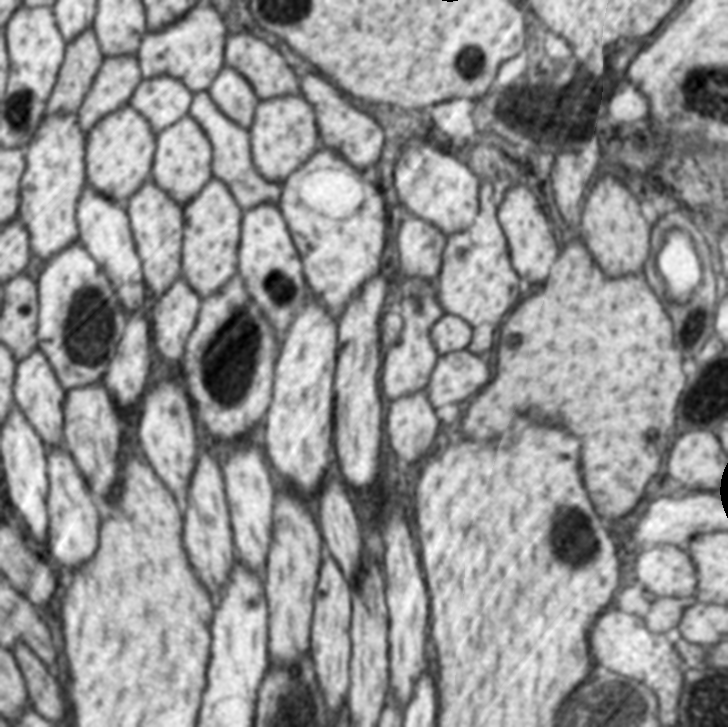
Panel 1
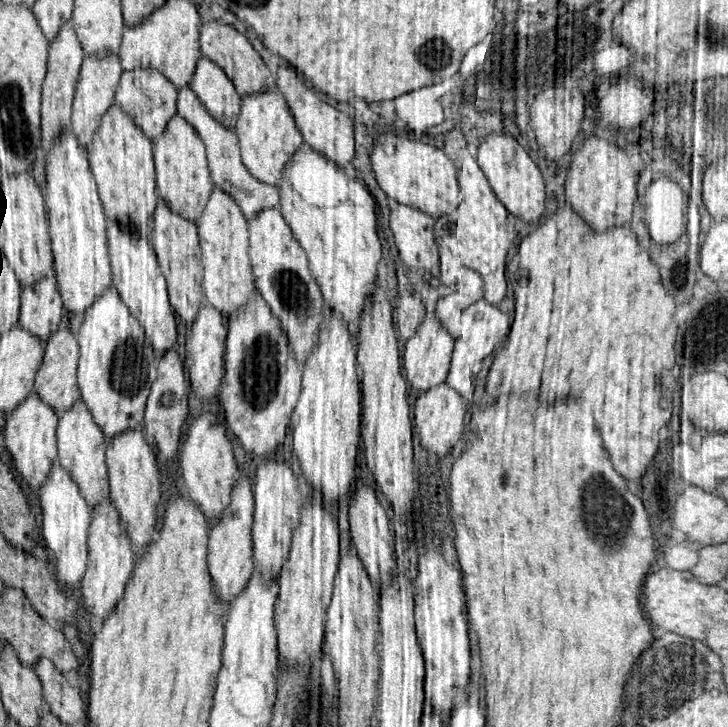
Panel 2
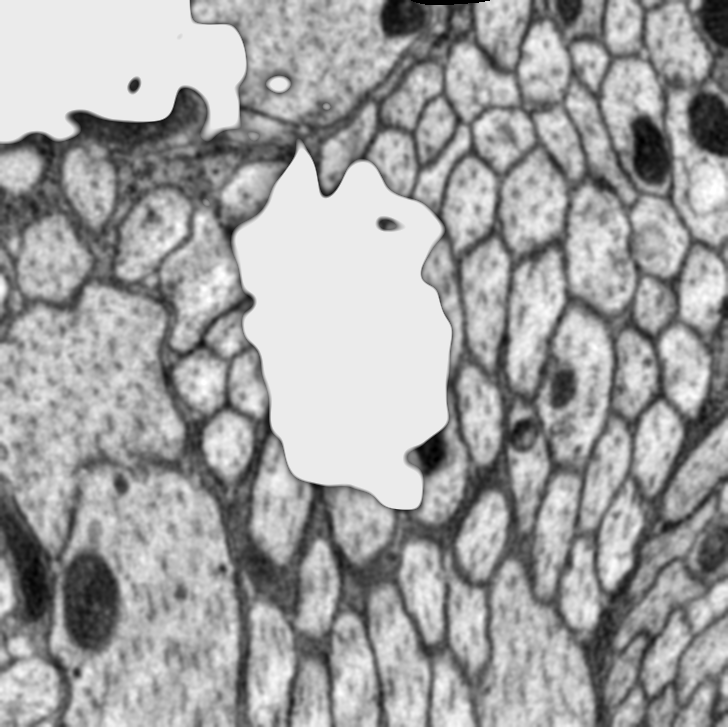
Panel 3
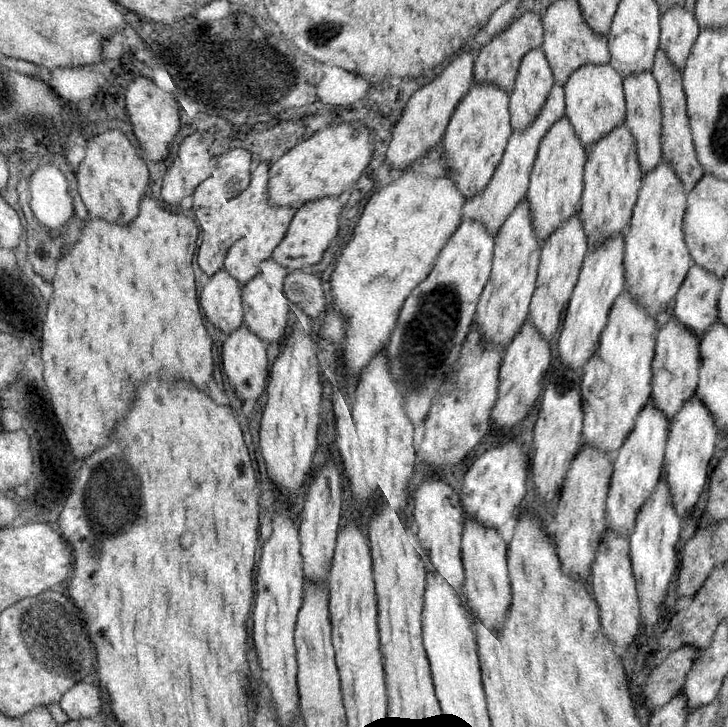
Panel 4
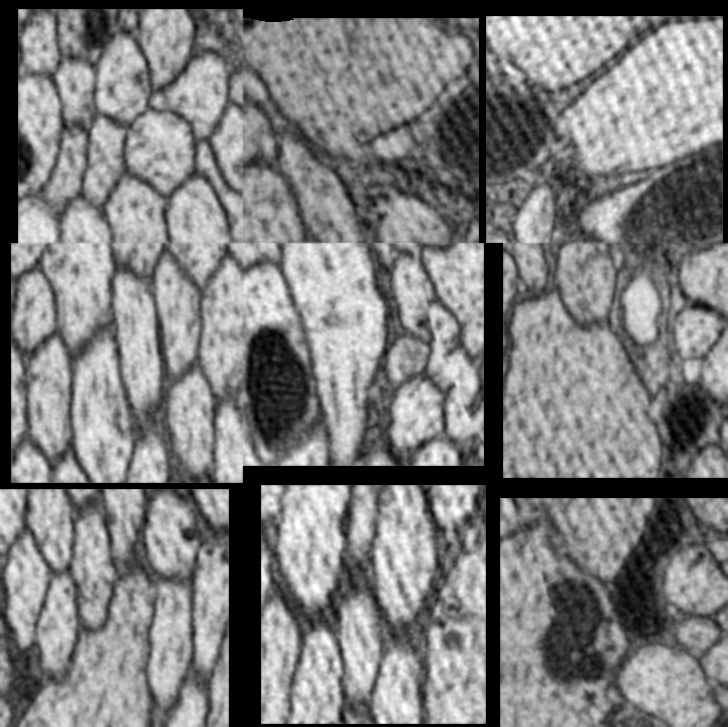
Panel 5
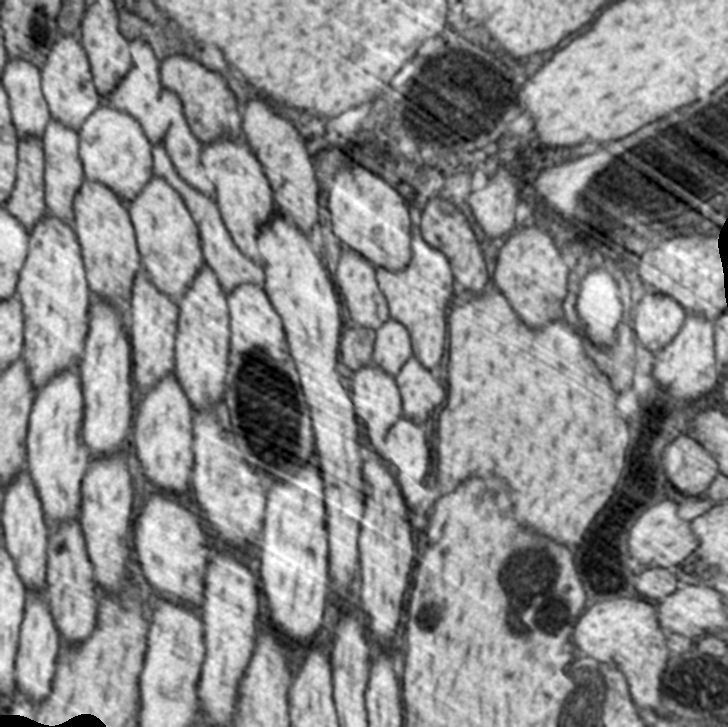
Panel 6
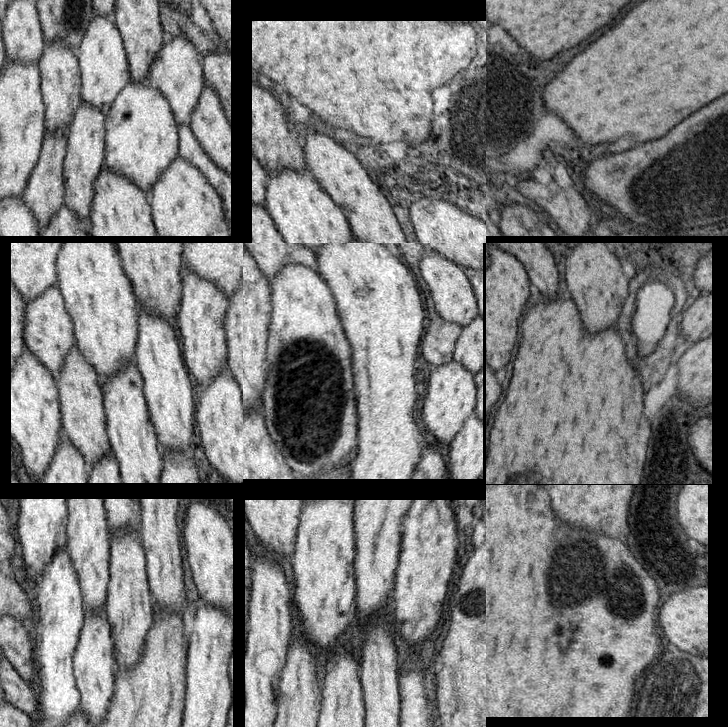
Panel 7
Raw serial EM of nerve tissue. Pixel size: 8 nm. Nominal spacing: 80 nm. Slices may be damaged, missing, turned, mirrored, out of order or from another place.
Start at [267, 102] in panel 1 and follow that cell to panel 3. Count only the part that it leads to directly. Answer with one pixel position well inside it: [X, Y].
[391, 167]

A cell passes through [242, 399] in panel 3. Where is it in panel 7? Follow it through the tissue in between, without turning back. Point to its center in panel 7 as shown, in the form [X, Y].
[451, 398]

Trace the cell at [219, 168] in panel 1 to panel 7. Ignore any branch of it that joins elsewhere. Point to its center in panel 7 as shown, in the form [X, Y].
[272, 247]

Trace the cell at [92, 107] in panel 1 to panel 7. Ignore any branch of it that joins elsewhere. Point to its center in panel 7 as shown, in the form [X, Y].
[83, 164]

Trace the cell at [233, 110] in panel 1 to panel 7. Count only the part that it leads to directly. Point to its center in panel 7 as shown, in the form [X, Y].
[209, 125]

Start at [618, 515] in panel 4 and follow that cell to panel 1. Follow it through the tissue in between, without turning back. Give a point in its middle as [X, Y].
[39, 396]

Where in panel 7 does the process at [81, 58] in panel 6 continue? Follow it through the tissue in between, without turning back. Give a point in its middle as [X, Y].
[103, 68]

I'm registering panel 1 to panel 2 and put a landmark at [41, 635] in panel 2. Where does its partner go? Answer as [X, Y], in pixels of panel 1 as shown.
[12, 607]

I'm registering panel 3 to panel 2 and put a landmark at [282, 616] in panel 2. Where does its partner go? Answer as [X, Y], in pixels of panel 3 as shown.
[420, 668]

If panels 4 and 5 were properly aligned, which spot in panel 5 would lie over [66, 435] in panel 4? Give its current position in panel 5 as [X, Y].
[627, 554]

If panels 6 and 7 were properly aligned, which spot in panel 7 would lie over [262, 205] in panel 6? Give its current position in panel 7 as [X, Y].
[333, 222]

